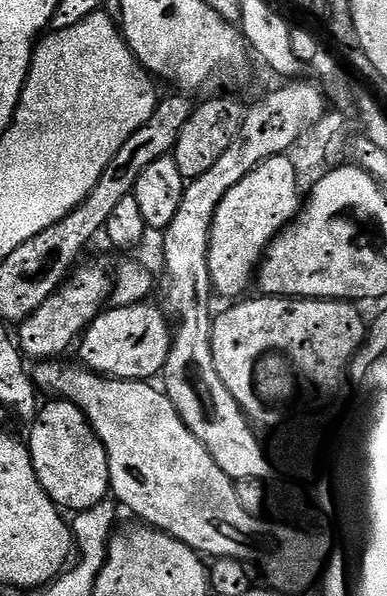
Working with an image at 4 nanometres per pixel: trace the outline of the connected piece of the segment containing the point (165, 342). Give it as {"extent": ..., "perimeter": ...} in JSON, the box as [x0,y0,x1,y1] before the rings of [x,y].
{"extent":[79,301,173,380],"perimeter":[[[138,301],[127,307],[110,306],[95,317],[79,340],[80,362],[90,371],[110,379],[152,380],[165,370],[165,362],[173,344],[171,324],[160,306]]]}

